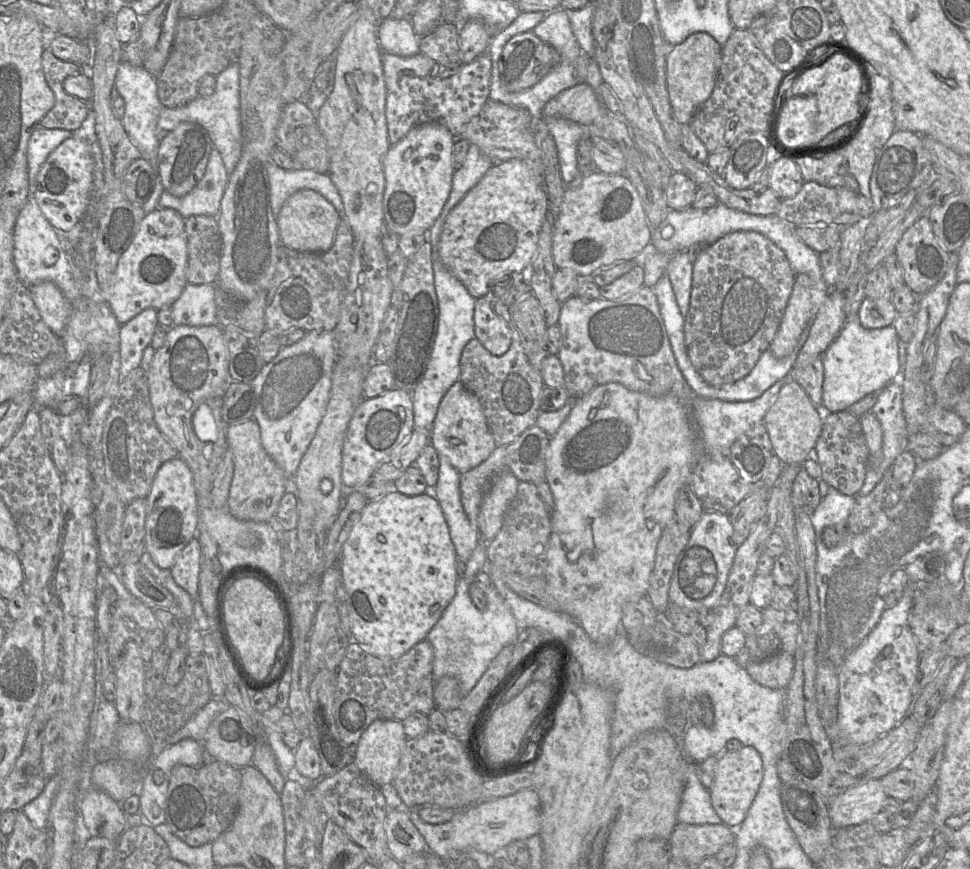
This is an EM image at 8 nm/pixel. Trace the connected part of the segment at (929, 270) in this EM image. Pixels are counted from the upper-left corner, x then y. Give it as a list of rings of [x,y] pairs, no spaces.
[[[922,215],[903,233],[896,244],[894,253],[903,268],[905,285],[916,296],[921,296],[936,286],[947,271],[949,253],[938,243],[927,215]]]

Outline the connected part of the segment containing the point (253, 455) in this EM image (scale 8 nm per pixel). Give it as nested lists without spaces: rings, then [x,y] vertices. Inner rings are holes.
[[[251,418],[226,429],[226,439],[232,451],[234,471],[226,508],[229,513],[245,521],[272,522],[279,503],[286,493],[289,479],[265,451],[257,422]]]

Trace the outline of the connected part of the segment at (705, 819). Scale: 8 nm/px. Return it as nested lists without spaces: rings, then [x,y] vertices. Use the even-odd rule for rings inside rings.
[[[689,759],[677,818],[685,824],[723,823],[713,808],[709,790],[700,780],[698,765]]]

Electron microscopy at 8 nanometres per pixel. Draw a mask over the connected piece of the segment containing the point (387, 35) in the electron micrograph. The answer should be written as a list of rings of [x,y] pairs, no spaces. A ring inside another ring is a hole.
[[[411,17],[381,19],[378,24],[378,41],[381,50],[401,57],[420,53],[419,37],[414,33]]]

